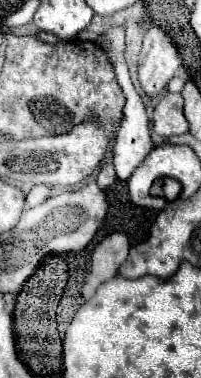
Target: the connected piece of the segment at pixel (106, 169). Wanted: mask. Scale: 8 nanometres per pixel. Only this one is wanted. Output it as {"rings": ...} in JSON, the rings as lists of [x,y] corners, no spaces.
{"rings":[[[107,155],[107,157],[103,159],[103,169],[101,169],[99,177],[97,177],[97,183],[99,183],[99,187],[105,189],[105,191],[115,183],[115,169],[113,169],[113,157],[111,157],[111,155]]]}

